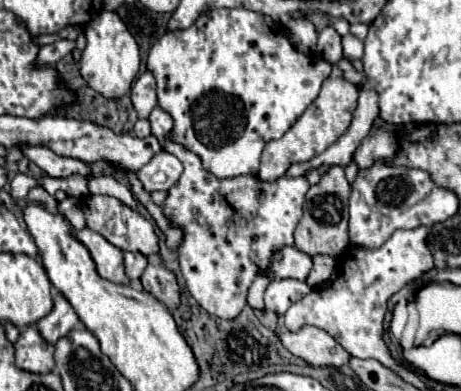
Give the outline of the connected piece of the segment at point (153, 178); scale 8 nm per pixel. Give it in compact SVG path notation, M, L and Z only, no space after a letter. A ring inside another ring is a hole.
M159 151L145 167L137 171L137 177L143 183L143 189L151 193L151 191L169 191L173 185L179 183L181 173L183 163L175 155Z

